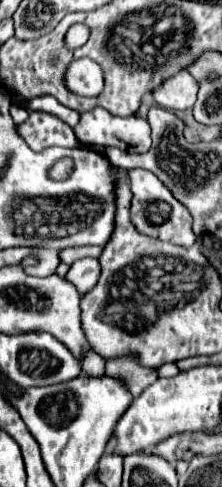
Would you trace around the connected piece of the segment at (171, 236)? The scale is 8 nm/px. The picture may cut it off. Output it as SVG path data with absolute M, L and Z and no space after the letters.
M135 168L135 170L129 170L127 176L133 192L131 220L137 226L137 230L151 238L159 238L163 242L189 248L195 242L195 232L191 232L191 214L187 212L187 208L183 208L183 204L179 204L179 200L175 200L175 196L149 170Z

